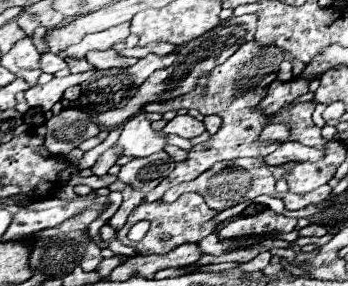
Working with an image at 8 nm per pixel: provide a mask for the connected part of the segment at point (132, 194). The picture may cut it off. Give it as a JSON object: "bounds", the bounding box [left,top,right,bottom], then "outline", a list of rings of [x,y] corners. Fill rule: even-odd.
{"bounds":[109,41,323,231],"outline":[[[249,41],[249,43],[241,45],[241,49],[235,51],[225,63],[217,65],[213,71],[209,71],[203,77],[199,77],[199,85],[191,93],[181,95],[177,99],[163,101],[163,103],[147,103],[145,111],[149,111],[149,113],[166,113],[169,109],[173,109],[173,111],[181,108],[187,110],[196,109],[201,115],[219,115],[223,119],[223,125],[215,133],[215,137],[211,141],[207,141],[203,145],[195,145],[195,149],[191,149],[191,153],[189,153],[189,159],[185,163],[179,163],[175,167],[175,171],[167,179],[163,179],[161,185],[155,191],[141,195],[141,193],[137,193],[135,189],[131,189],[129,185],[125,185],[121,181],[115,181],[113,185],[109,185],[109,189],[119,189],[123,193],[123,203],[117,209],[117,213],[111,217],[109,225],[115,231],[119,231],[125,225],[127,215],[131,213],[131,209],[135,205],[139,205],[141,201],[159,201],[167,189],[171,189],[171,187],[175,187],[179,183],[195,179],[197,175],[201,175],[203,171],[207,171],[209,167],[213,167],[219,161],[231,161],[231,159],[237,159],[237,157],[265,157],[272,153],[282,142],[260,142],[258,140],[261,129],[267,123],[287,123],[291,127],[289,139],[295,139],[299,143],[323,143],[321,129],[311,119],[311,111],[315,109],[315,105],[311,105],[311,103],[299,103],[295,107],[281,109],[281,113],[275,113],[273,117],[259,115],[257,111],[253,111],[253,107],[267,93],[267,81],[271,81],[269,71],[277,71],[277,65],[285,57],[287,57],[287,53],[283,49],[279,49],[279,47],[275,47],[275,45],[261,47],[255,41]]]}

